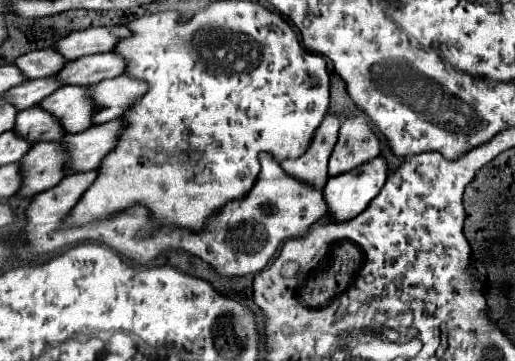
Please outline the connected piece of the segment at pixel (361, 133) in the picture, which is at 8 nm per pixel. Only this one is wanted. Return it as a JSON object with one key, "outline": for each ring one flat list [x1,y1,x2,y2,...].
{"outline":[[347,118,329,158,329,176,339,176,379,156,379,140,363,118]]}

